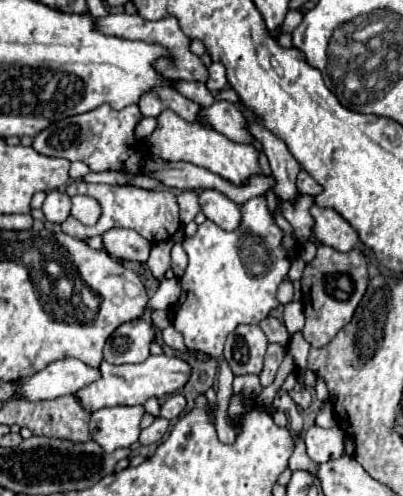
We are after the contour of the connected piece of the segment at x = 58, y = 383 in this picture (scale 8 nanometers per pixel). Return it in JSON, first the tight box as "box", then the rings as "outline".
{"box":[18,359,102,401],"outline":[[[62,359],[50,363],[40,373],[24,379],[18,387],[18,395],[38,401],[38,399],[56,399],[62,395],[74,395],[82,387],[100,379],[102,373],[98,367],[90,367],[78,359]]]}

